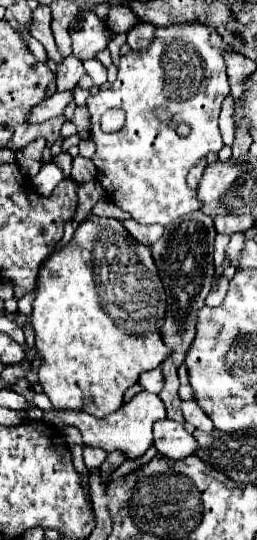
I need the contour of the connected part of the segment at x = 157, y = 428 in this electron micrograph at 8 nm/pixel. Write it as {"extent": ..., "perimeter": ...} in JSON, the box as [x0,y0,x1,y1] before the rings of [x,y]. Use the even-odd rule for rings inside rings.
{"extent":[153,419,199,459],"perimeter":[[[163,419],[153,425],[155,435],[155,447],[161,455],[169,459],[183,459],[189,455],[195,455],[199,449],[199,443],[191,433],[185,431],[185,427],[177,421]]]}

